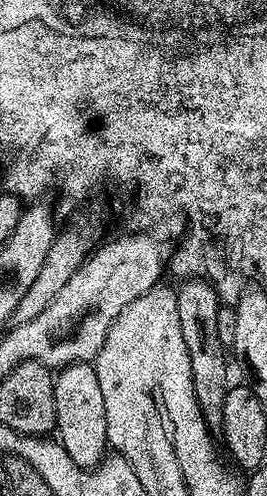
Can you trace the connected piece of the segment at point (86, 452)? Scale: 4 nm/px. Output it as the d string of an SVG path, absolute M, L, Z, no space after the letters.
M78 361L57 370L54 377L54 406L56 407L57 440L68 451L72 463L82 469L95 469L107 456L104 395L100 392L100 379L96 379L93 364Z

